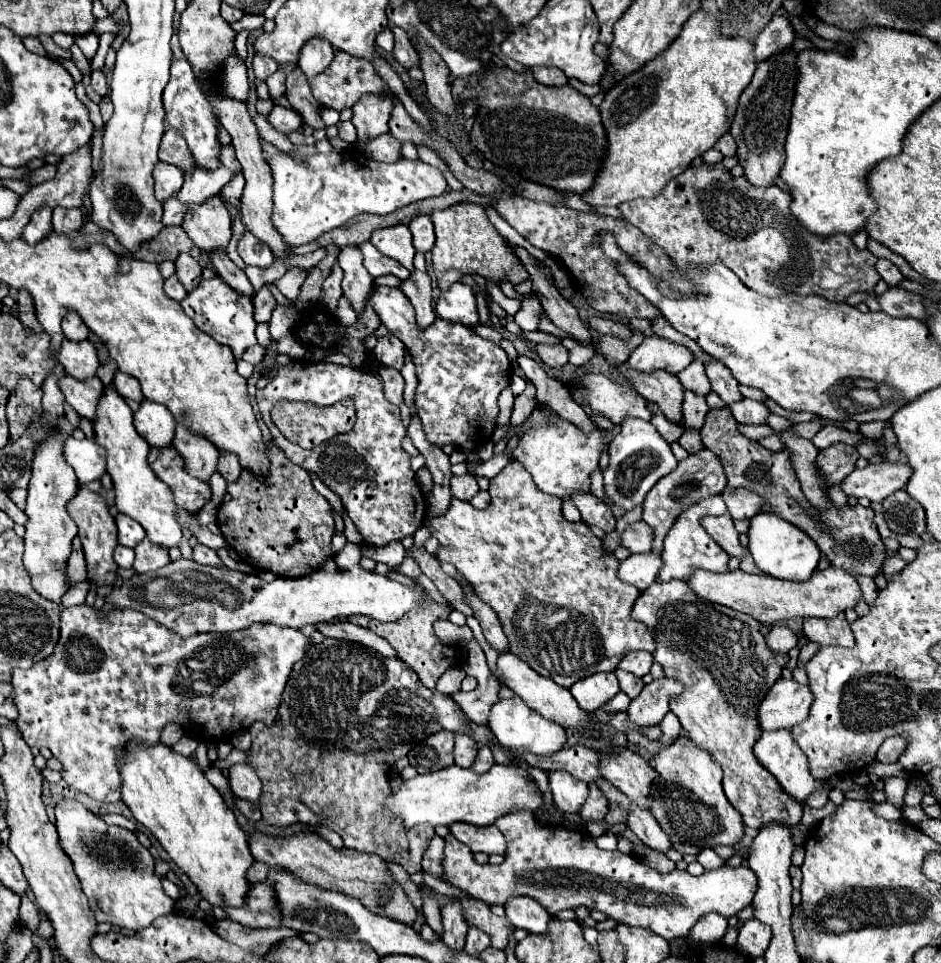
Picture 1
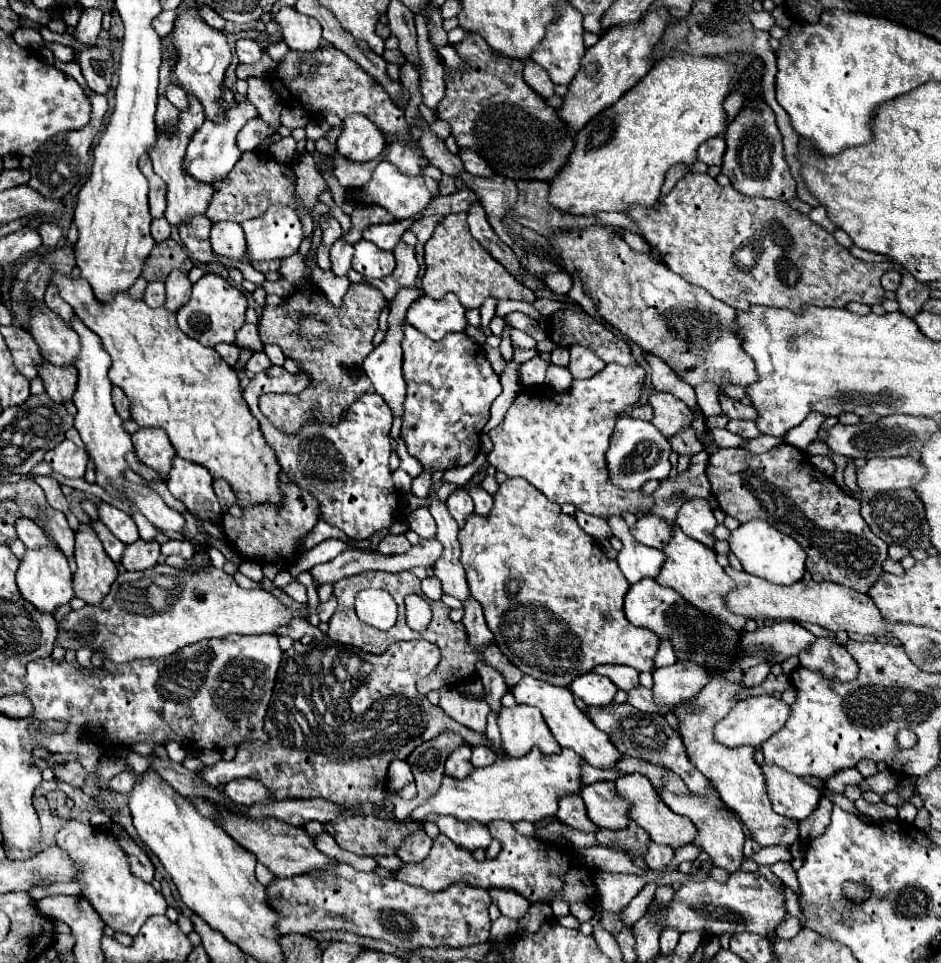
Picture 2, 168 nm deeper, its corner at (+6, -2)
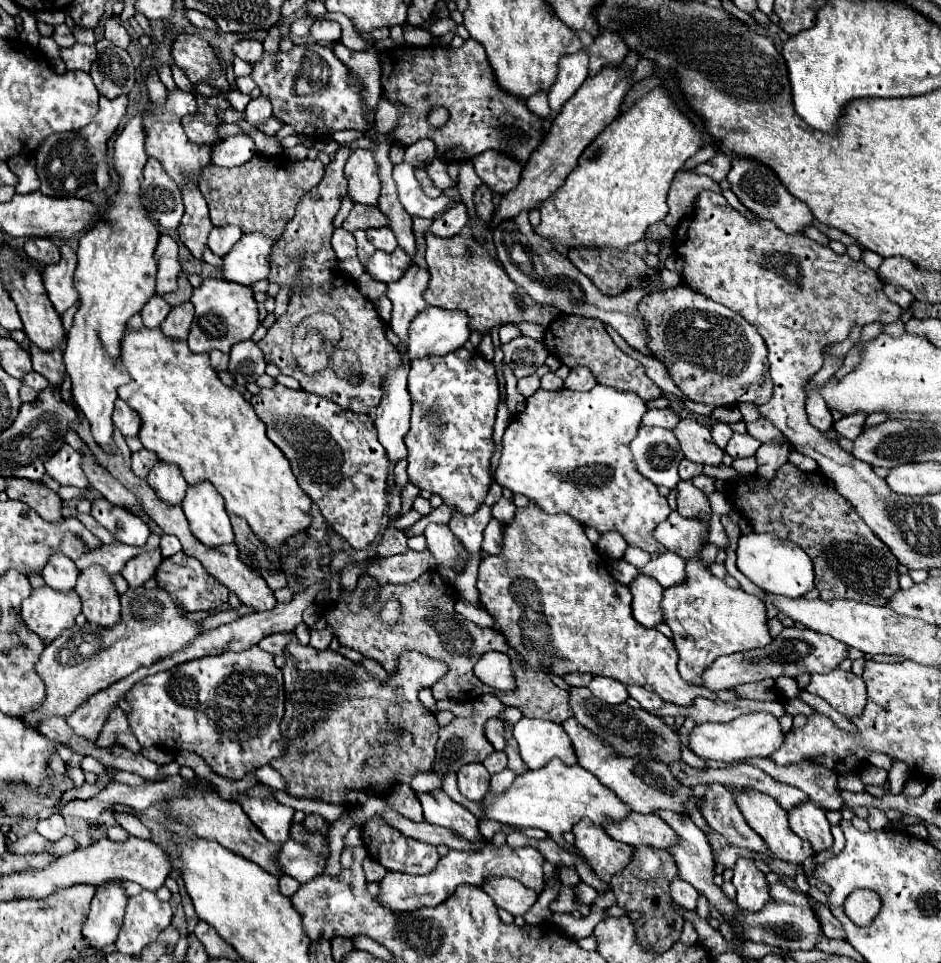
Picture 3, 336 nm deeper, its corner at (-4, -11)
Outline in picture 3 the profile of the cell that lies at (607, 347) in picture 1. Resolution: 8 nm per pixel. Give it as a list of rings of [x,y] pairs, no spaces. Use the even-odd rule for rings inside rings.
[[[577,366],[565,380],[565,388],[569,390],[591,390],[595,386],[595,376],[585,366]]]

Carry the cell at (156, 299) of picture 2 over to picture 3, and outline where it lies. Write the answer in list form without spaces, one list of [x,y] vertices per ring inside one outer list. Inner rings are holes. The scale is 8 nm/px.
[[[153,296],[141,310],[141,316],[143,316],[143,324],[147,328],[157,328],[161,326],[161,322],[165,320],[165,316],[169,314],[171,306],[161,298],[161,296]]]

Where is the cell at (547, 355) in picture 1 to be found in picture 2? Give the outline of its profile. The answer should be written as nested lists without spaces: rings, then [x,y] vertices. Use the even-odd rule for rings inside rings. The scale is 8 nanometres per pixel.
[[[535,357],[531,361],[525,361],[521,365],[521,385],[525,387],[537,387],[537,385],[543,385],[545,383],[545,371],[547,371],[549,363],[545,363],[543,359]]]

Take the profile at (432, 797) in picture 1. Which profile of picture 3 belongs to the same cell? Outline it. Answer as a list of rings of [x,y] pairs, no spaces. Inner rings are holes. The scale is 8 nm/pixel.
[[[551,760],[539,770],[527,770],[519,774],[513,784],[499,796],[487,794],[483,800],[485,818],[515,826],[515,828],[541,828],[545,830],[559,846],[567,846],[563,840],[563,832],[569,832],[573,824],[581,818],[589,818],[597,826],[603,826],[607,818],[623,818],[631,812],[627,804],[623,804],[615,792],[599,782],[589,770],[573,764],[565,766],[561,760]]]

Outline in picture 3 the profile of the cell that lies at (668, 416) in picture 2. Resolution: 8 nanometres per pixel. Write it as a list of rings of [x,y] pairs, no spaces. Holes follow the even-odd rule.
[[[683,418],[673,432],[687,460],[699,464],[721,464],[723,450],[713,442],[709,428],[699,424],[695,418]]]

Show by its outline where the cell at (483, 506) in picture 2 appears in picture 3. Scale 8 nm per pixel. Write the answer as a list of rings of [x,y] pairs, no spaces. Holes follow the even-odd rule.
[[[491,520],[485,528],[485,540],[483,540],[483,552],[485,554],[499,554],[503,542],[503,526],[499,520]]]

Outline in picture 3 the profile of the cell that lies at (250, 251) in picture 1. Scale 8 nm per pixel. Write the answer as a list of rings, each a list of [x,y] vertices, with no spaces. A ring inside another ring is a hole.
[[[239,226],[213,228],[209,234],[209,250],[217,256],[225,256],[231,250],[231,246],[235,246],[235,242],[239,242],[241,236],[243,236],[243,232],[239,230]]]

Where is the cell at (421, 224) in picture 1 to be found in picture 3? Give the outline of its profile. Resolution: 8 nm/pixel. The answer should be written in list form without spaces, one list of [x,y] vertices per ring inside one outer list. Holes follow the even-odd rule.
[[[457,204],[457,206],[449,208],[445,214],[441,214],[439,218],[435,218],[429,232],[439,238],[451,238],[461,232],[461,228],[467,224],[467,220],[469,218],[467,218],[465,204]]]

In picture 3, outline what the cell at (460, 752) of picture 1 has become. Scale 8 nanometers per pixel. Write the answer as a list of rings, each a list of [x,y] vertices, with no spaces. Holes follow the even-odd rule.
[[[469,762],[467,766],[461,766],[457,772],[457,784],[459,792],[467,800],[483,800],[483,796],[489,790],[491,774],[483,768],[481,762]]]

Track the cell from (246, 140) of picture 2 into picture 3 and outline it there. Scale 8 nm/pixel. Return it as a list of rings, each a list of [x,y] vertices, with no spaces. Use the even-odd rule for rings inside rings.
[[[247,134],[229,136],[213,148],[211,164],[215,166],[241,166],[255,156],[255,142]]]

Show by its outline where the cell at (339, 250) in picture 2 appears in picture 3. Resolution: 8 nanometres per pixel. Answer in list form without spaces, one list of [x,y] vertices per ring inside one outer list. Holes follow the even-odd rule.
[[[339,228],[339,230],[333,232],[331,246],[333,246],[335,256],[337,256],[339,260],[357,258],[357,252],[355,252],[355,238],[353,238],[351,232],[345,232],[343,228]]]

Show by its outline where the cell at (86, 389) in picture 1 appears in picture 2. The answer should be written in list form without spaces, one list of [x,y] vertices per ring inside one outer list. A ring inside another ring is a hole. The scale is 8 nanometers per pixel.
[[[43,361],[37,365],[39,377],[43,379],[45,391],[53,401],[71,401],[75,385],[77,385],[77,369],[73,365],[51,365],[49,361]]]

